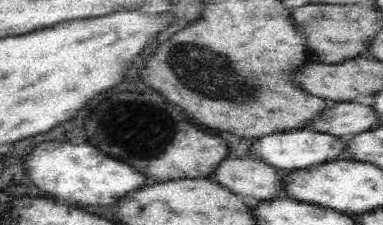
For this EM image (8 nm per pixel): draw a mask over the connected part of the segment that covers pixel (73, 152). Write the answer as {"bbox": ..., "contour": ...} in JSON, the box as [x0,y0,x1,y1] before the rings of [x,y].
{"bbox":[24,141,150,207],"contour":[[[40,141],[26,155],[24,168],[36,187],[49,197],[62,201],[74,200],[91,206],[109,207],[117,198],[150,181],[133,170],[133,167],[105,157],[93,145],[77,141]]]}

